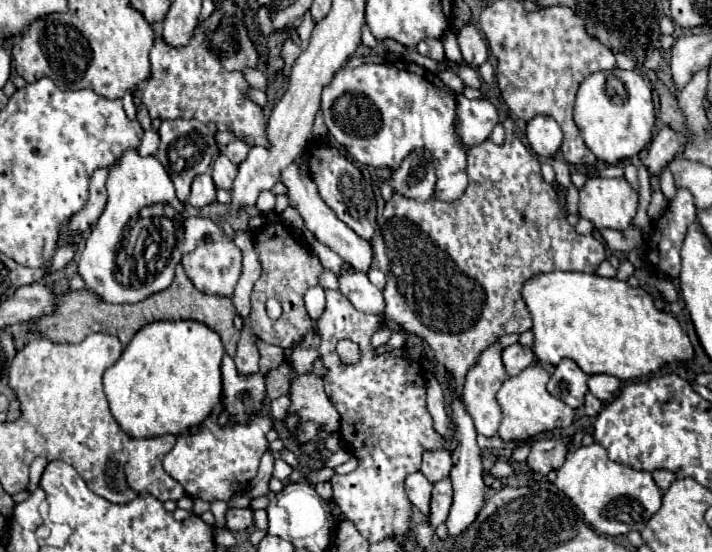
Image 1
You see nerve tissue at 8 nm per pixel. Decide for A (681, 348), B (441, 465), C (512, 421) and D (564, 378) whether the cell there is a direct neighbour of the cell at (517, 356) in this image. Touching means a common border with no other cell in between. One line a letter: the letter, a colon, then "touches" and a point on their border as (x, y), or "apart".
A: touches (533, 354)
B: apart
C: touches (522, 369)
D: apart

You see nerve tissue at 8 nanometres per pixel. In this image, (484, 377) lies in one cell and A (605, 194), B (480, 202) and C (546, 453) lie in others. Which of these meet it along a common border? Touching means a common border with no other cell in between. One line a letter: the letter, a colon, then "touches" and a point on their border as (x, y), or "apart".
A: apart
B: touches (477, 362)
C: apart

